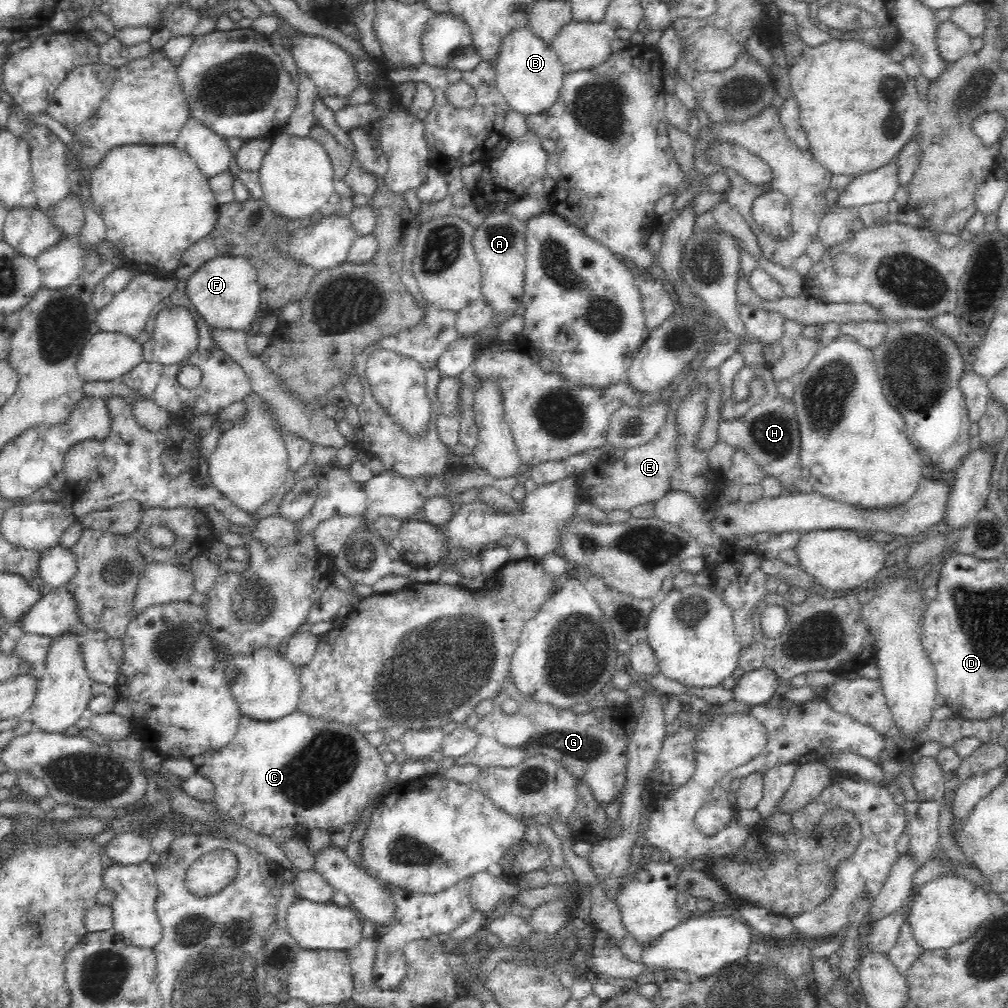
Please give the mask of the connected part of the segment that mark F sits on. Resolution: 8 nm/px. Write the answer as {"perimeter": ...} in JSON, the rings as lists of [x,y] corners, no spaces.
{"perimeter":[[[217,255],[212,260],[204,263],[204,266],[200,266],[182,286],[188,293],[196,312],[204,317],[204,320],[208,321],[210,327],[222,330],[251,332],[251,329],[256,327],[257,322],[261,319],[258,308],[260,308],[260,289],[262,287],[255,268],[248,264],[244,258]]]}

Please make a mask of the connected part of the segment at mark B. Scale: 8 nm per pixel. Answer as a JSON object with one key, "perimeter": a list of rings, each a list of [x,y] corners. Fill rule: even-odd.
{"perimeter":[[[528,27],[514,30],[505,38],[505,41],[502,42],[500,54],[493,63],[496,70],[495,82],[497,90],[507,100],[511,110],[528,116],[548,110],[558,100],[565,78],[562,63],[551,43],[544,43],[541,38],[530,32]]]}

